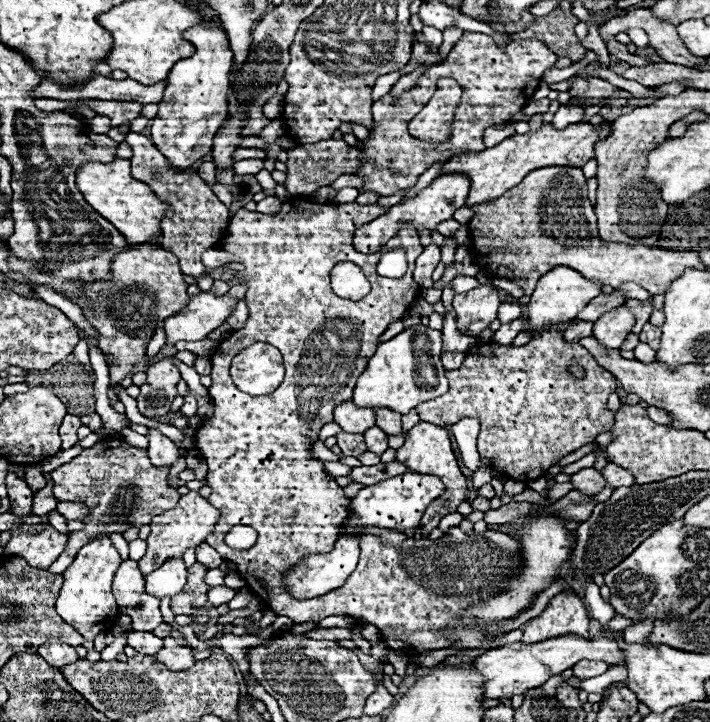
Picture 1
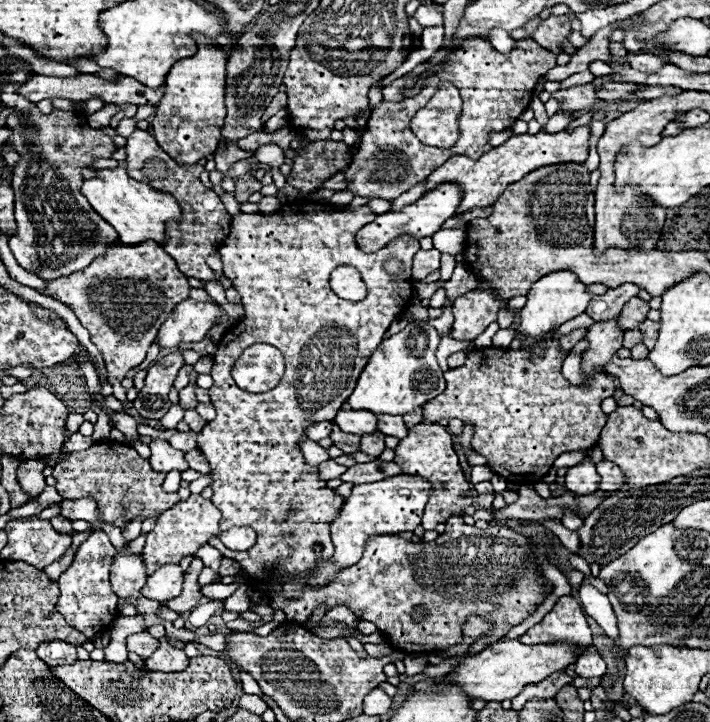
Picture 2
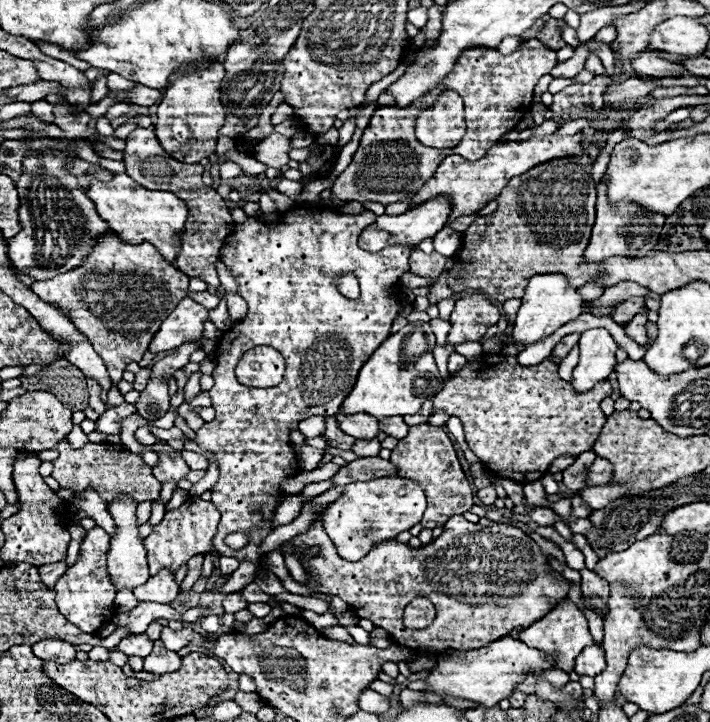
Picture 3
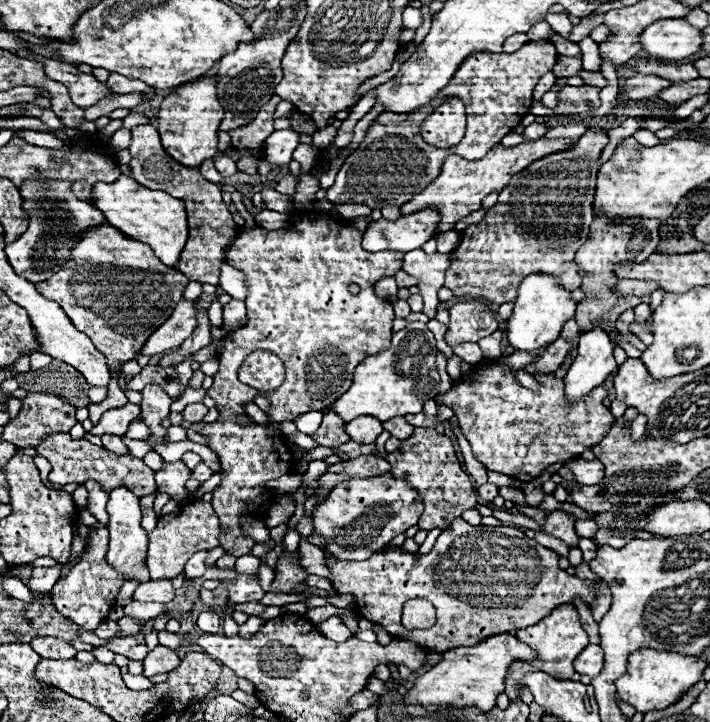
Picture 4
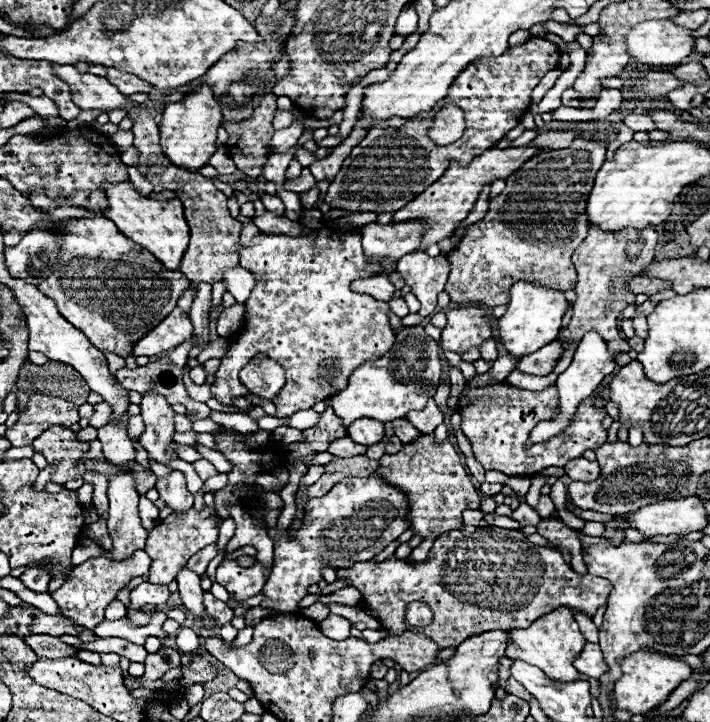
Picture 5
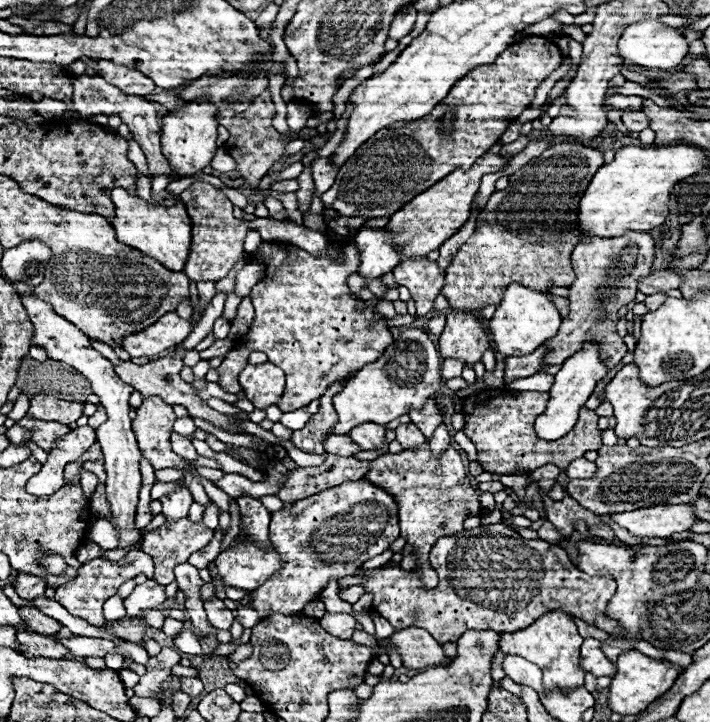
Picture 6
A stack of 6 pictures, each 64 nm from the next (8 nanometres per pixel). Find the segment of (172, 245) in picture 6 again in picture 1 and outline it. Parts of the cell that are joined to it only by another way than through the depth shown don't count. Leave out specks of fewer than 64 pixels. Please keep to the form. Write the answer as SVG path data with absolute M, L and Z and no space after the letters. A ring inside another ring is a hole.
M116 158L110 164L100 164L100 162L86 162L76 174L76 184L78 190L84 194L86 202L100 212L108 222L118 228L118 232L128 240L128 244L140 244L140 242L150 242L162 236L160 222L164 214L168 212L170 204L162 202L148 184L134 180L130 176L130 162Z

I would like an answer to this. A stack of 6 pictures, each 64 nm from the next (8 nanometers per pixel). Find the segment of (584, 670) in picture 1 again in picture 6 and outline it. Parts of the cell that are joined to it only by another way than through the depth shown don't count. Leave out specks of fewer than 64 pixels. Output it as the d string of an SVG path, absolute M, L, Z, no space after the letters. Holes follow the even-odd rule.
M584 638L584 644L580 648L580 664L586 672L592 672L596 676L616 674L616 666L604 656L602 642L596 638Z

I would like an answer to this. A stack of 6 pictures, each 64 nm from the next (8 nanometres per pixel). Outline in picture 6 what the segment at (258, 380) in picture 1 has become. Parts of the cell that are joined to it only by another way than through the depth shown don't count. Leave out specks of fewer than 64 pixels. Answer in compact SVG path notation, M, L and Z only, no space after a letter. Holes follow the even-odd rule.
M274 364L246 366L238 374L238 382L246 394L246 400L250 400L258 410L278 404L280 394L284 394L284 372Z

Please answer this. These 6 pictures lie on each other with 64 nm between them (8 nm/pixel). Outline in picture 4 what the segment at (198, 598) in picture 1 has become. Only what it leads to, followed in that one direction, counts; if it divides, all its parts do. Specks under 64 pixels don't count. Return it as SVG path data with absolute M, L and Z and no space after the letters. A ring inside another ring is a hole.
M196 552L196 556L192 556L184 568L184 574L188 578L200 578L206 572L206 556L208 552Z

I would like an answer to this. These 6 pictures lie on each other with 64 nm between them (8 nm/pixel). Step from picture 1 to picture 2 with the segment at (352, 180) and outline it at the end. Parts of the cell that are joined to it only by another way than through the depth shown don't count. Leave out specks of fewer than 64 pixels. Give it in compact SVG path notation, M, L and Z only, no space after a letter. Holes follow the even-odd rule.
M338 172L334 178L326 180L326 184L320 184L316 190L320 190L320 188L328 188L328 190L344 190L346 186L348 186L348 182L346 182L344 174L342 174L342 172Z

